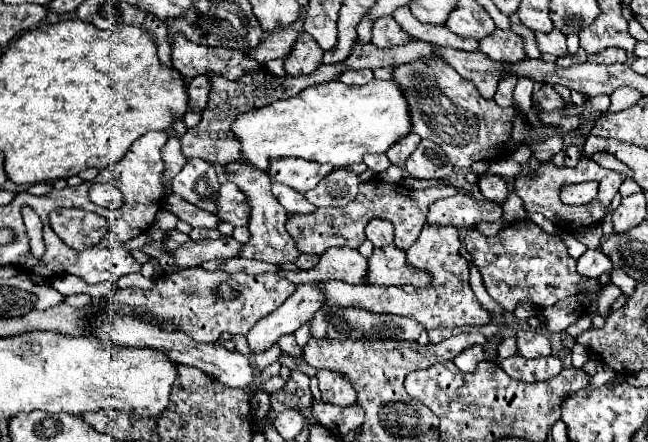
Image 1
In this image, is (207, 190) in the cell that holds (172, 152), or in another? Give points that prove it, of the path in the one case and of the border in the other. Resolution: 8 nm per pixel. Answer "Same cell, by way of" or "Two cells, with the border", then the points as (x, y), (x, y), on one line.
Two cells, with the border (172, 192), (171, 179), (185, 166), (185, 163), (187, 163), (188, 160)

